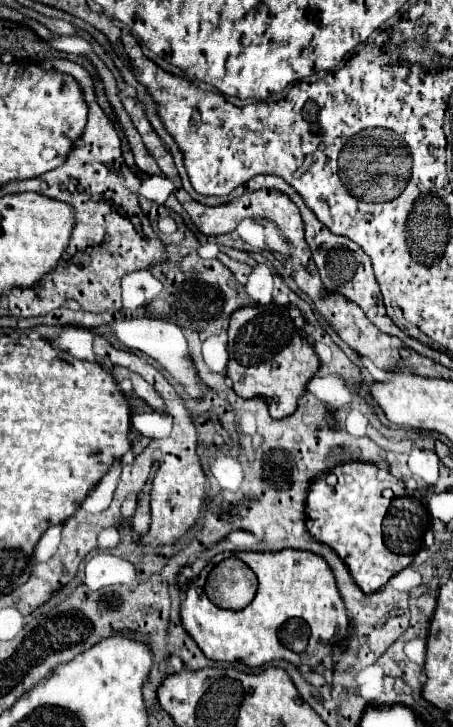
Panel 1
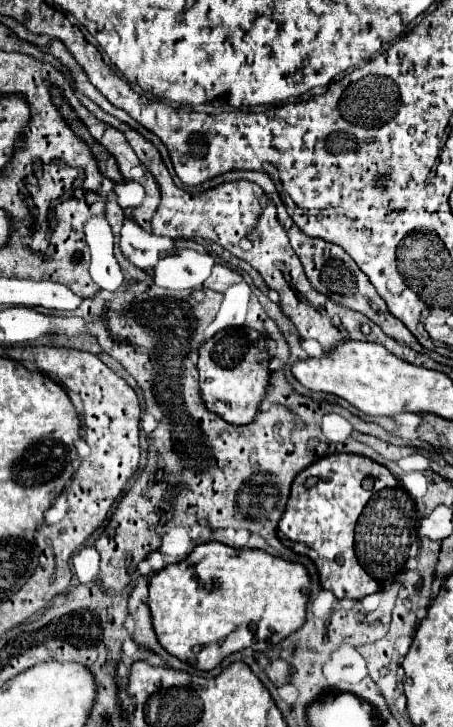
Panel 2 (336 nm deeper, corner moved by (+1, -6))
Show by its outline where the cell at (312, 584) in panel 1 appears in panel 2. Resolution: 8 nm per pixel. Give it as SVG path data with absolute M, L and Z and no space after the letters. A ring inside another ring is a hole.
M209 541L209 543L197 545L183 561L179 561L175 565L167 565L165 569L157 571L149 579L149 599L147 599L147 605L149 605L149 611L151 611L151 621L153 621L153 629L155 629L159 645L169 655L177 657L179 661L183 661L183 663L187 663L187 665L191 665L195 669L201 669L201 671L211 671L227 655L231 655L235 651L243 651L247 647L251 647L255 651L267 651L275 643L283 641L287 635L297 631L305 623L305 603L307 601L309 601L309 575L307 575L307 569L301 563L289 563L289 561L273 557L273 555L269 555L269 553L265 553L261 549L235 549L235 547L229 547L229 545L219 543L219 541Z

